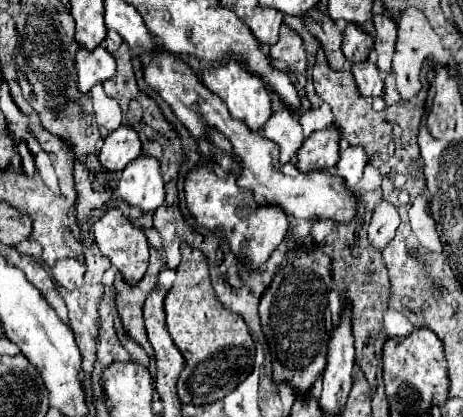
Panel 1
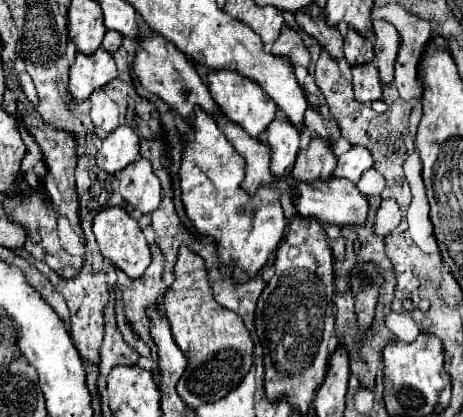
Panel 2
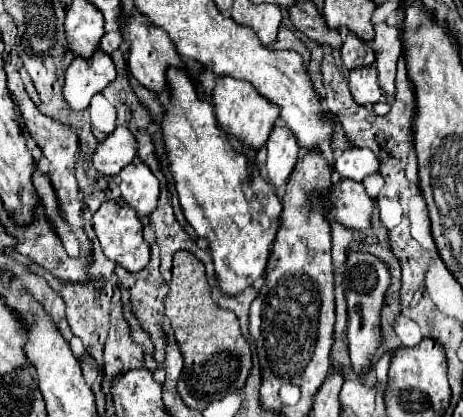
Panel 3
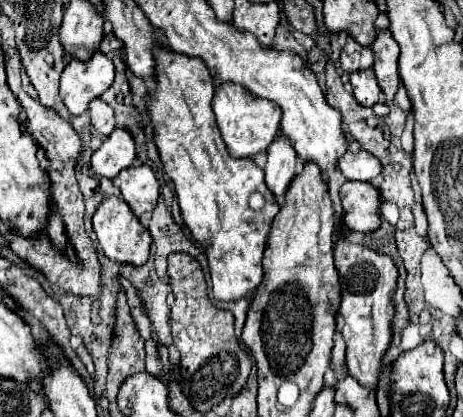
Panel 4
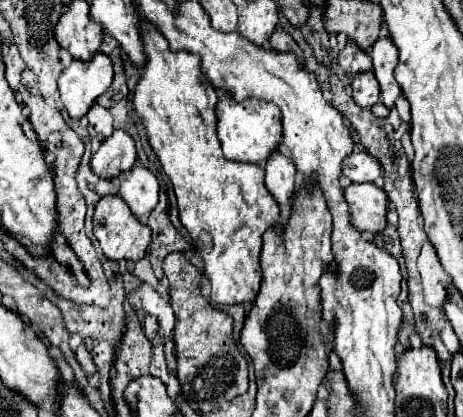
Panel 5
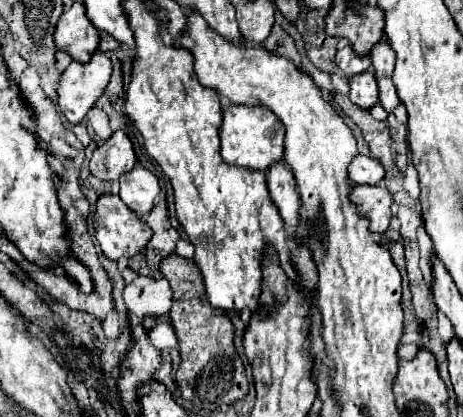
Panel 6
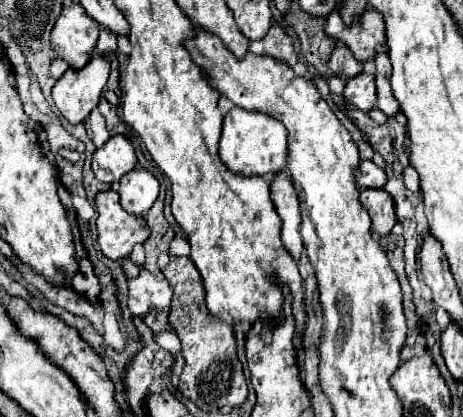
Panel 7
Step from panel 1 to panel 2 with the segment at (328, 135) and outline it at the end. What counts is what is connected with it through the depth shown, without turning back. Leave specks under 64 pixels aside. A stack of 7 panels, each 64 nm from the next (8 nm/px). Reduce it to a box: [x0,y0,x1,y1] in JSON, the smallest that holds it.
[292,138,336,182]

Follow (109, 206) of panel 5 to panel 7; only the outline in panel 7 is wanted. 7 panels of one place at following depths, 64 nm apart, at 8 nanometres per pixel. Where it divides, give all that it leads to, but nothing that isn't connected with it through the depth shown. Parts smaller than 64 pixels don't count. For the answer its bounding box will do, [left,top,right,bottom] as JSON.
[96,190,150,260]

